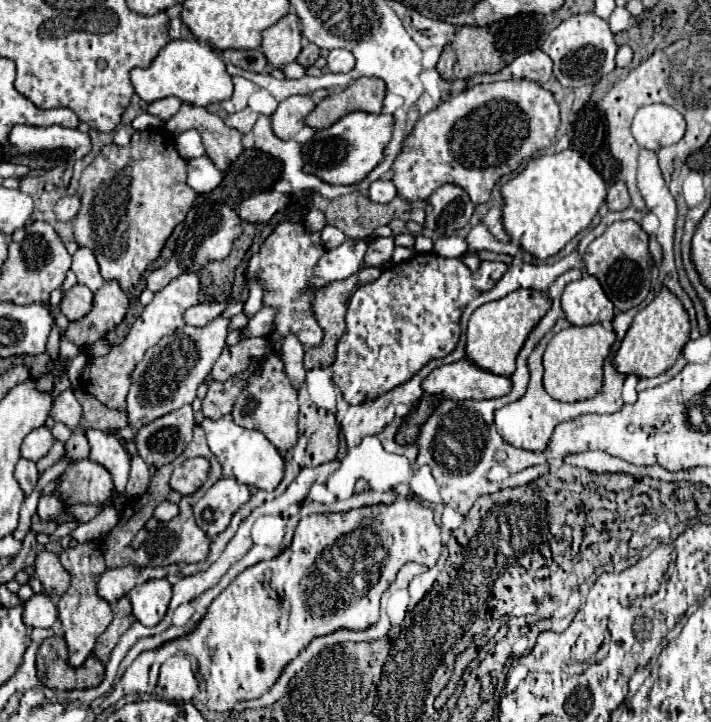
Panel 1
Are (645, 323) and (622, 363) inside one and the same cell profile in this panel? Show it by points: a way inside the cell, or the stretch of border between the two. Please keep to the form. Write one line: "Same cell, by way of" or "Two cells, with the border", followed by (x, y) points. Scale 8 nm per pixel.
Same cell, by way of (639, 343)

